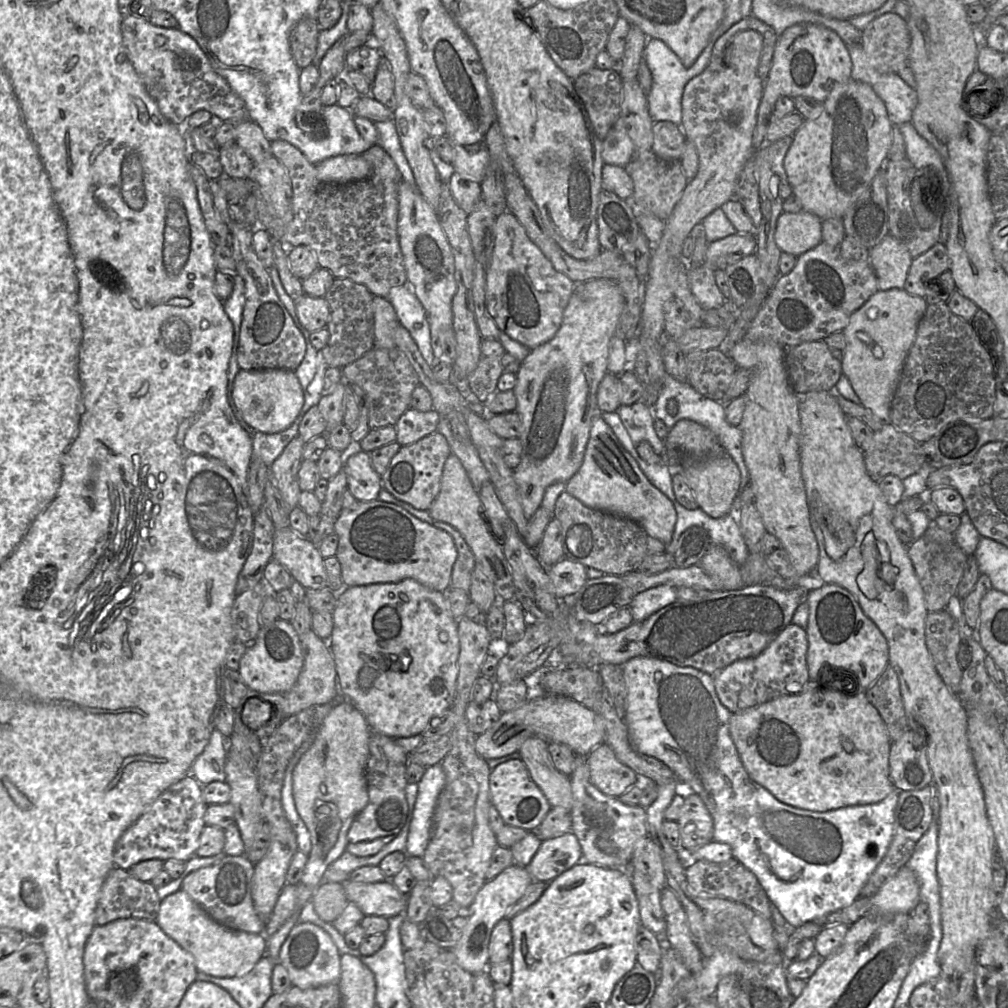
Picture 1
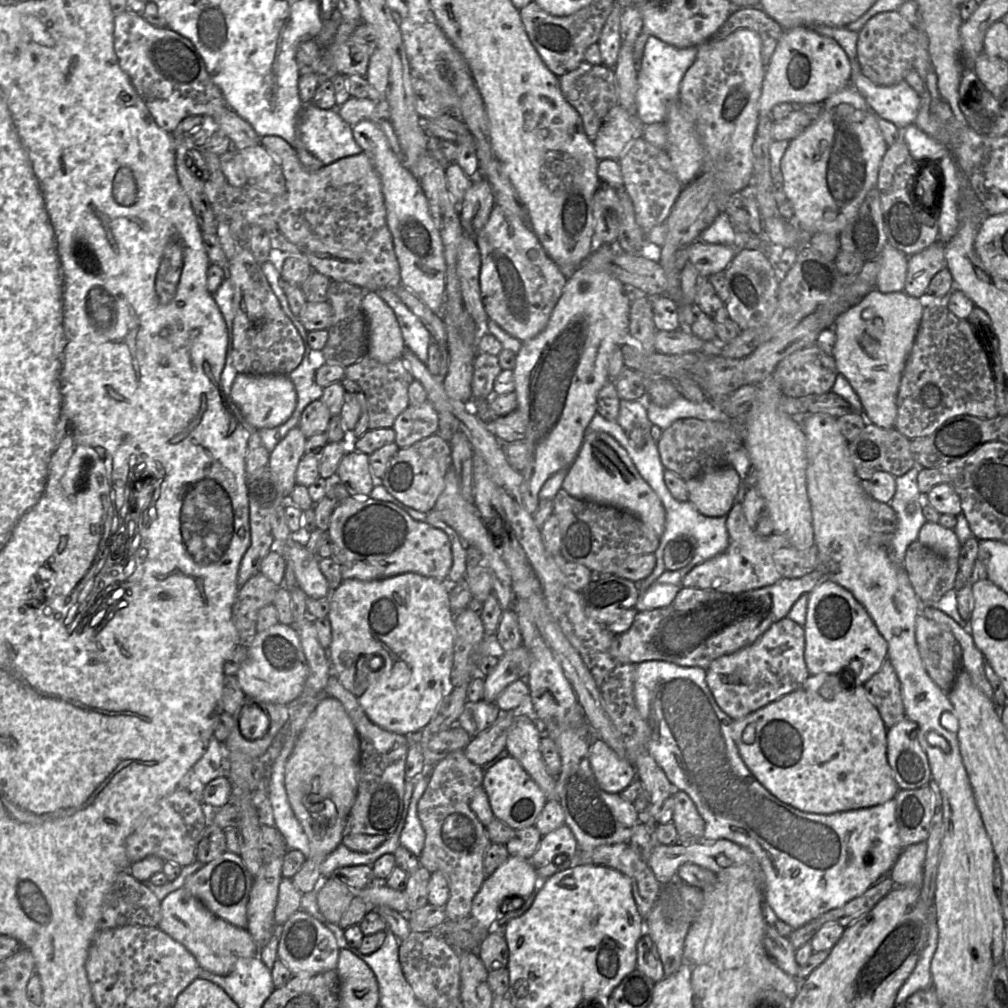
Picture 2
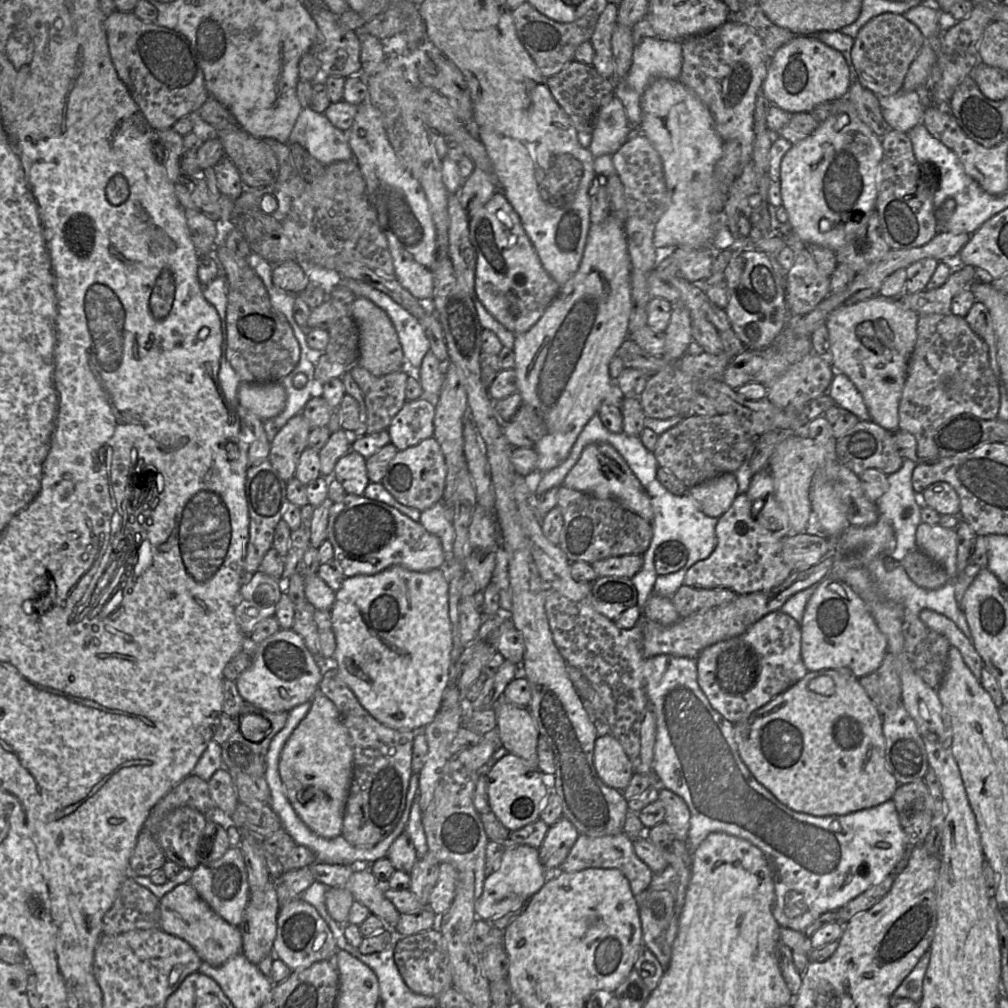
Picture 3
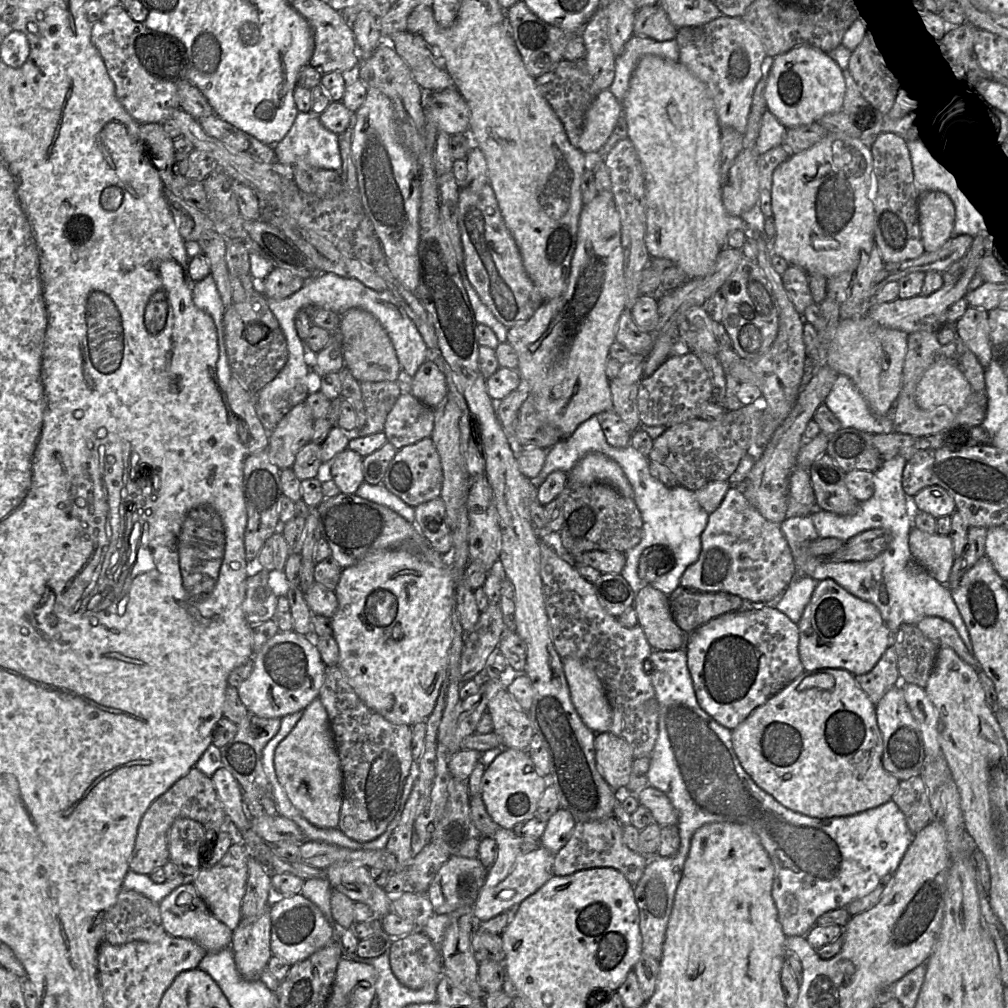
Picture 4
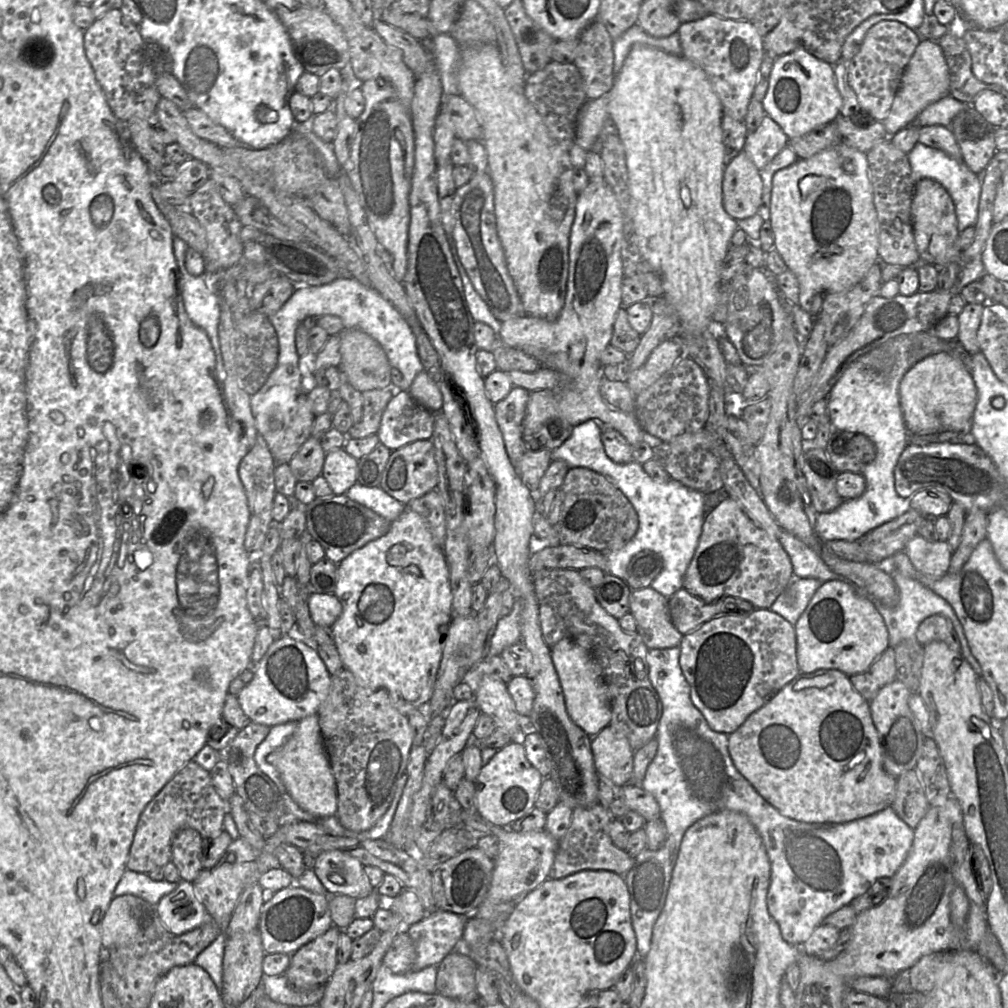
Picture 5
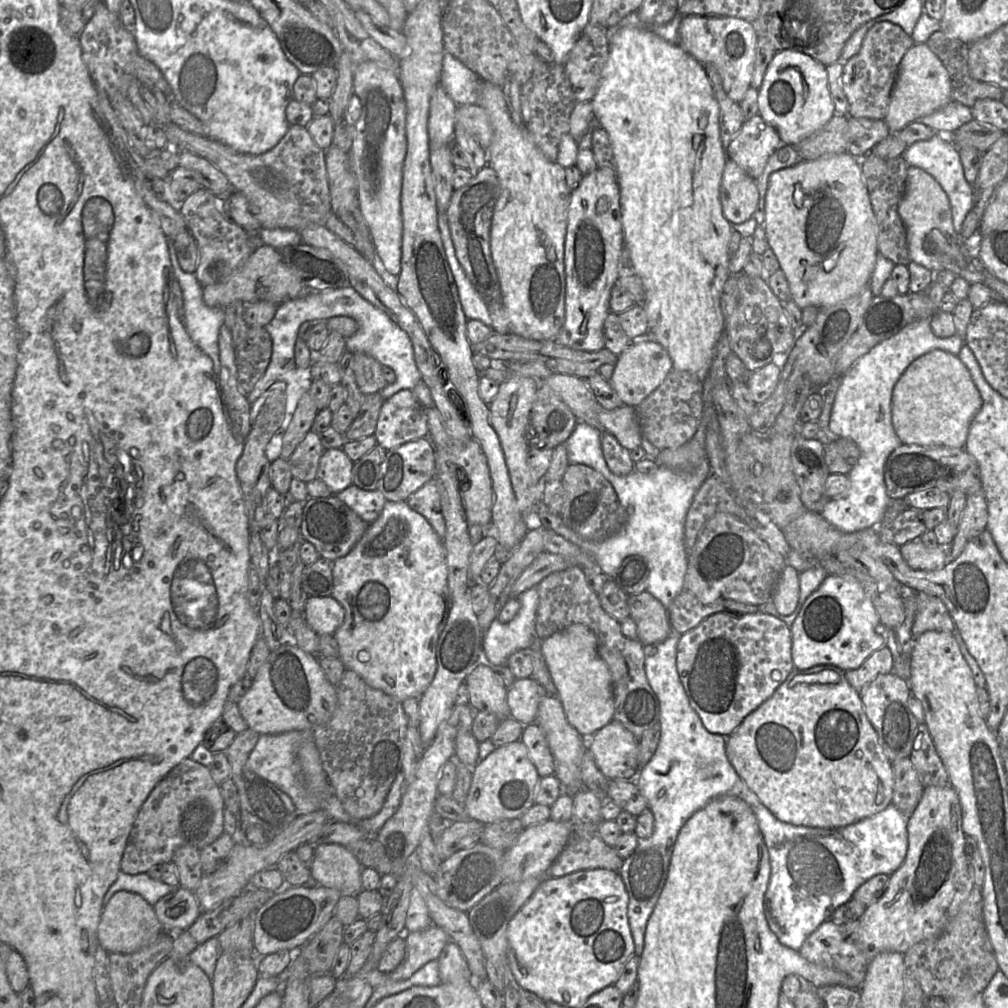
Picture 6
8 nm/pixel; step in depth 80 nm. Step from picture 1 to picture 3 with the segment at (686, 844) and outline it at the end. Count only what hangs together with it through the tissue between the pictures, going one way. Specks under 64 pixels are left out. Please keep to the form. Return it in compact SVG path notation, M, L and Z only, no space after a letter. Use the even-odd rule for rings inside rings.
M660 788L652 798L657 798L663 803L664 822L673 831L675 839L687 841L690 828L690 810L686 802L666 788Z

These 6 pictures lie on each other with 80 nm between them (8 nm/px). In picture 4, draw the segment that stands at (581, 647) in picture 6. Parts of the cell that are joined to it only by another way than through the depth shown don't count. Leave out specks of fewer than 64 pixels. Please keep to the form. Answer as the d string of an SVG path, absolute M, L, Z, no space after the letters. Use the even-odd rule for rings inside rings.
M562 658L562 664L571 701L584 724L596 734L610 731L610 704L595 671L576 658Z

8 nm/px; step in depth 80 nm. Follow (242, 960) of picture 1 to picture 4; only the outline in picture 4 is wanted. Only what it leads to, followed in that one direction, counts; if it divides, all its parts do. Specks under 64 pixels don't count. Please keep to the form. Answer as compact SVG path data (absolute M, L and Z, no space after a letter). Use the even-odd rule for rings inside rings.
M190 880L166 896L159 903L159 908L163 927L168 935L195 941L207 953L216 953L230 947L233 931L211 913Z

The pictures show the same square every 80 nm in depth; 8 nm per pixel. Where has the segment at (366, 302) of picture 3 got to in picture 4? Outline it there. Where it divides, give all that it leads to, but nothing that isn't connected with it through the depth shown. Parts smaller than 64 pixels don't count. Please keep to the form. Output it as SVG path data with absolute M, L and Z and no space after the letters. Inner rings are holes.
M352 308L341 315L339 336L345 368L359 382L396 381L402 371L392 341L380 321L370 312Z

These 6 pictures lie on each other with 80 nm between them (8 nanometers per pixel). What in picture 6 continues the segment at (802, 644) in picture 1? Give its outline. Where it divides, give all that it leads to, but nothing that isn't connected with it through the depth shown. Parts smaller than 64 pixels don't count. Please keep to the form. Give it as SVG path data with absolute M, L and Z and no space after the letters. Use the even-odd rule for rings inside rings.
M763 610L754 614L719 612L680 636L677 646L677 670L691 707L707 731L729 737L743 720L766 700L794 670L790 627Z

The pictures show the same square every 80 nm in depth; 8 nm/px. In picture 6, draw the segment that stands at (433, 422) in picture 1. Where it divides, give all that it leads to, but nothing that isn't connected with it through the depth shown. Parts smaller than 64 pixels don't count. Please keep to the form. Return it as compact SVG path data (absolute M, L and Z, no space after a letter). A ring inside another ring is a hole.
M401 390L385 400L374 433L379 445L391 450L428 434L427 409L412 390Z

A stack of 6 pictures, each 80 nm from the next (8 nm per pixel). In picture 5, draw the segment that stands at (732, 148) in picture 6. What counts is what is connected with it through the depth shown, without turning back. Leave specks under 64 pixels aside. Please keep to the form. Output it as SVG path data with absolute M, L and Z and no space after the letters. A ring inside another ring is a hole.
M765 114L760 126L748 133L743 150L755 166L763 169L787 144L789 138L778 123Z

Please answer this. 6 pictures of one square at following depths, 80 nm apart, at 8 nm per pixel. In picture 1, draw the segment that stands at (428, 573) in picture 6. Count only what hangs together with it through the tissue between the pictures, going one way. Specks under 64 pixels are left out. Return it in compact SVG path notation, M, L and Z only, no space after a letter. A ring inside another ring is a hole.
M404 579L394 583L376 583L363 586L344 587L337 593L336 604L332 612L333 631L328 640L332 652L340 694L348 699L365 717L370 728L390 738L407 738L422 734L430 721L441 715L452 706L455 696L458 674L458 656L460 650L457 620L453 617L449 603L443 592L439 592L420 584L414 579Z

